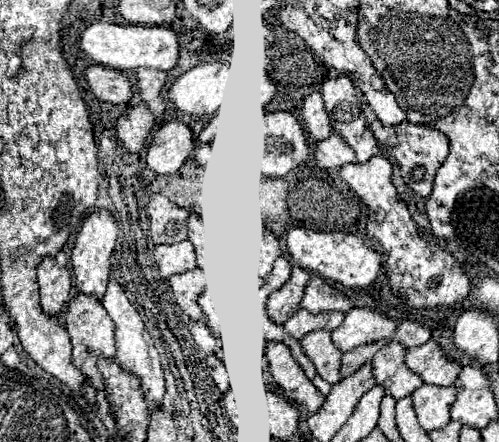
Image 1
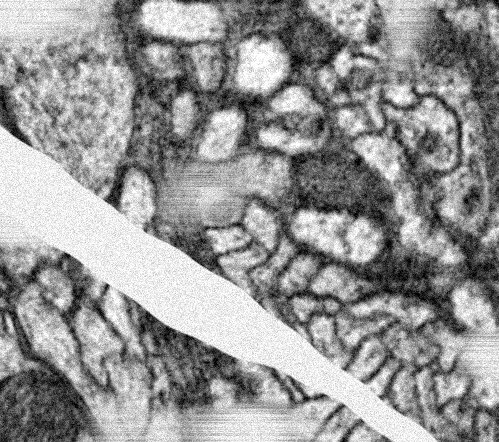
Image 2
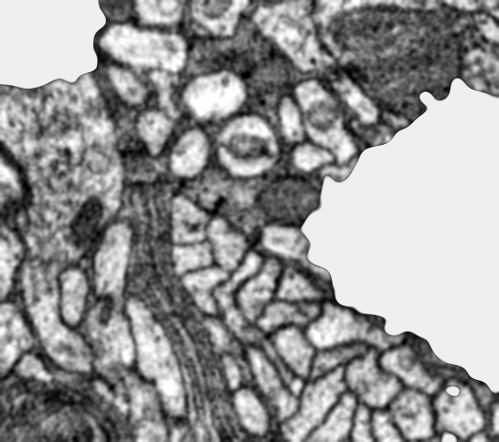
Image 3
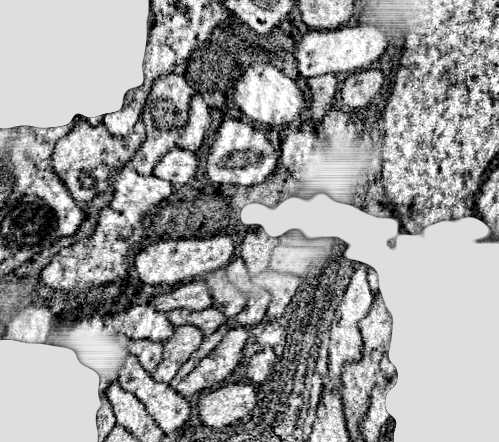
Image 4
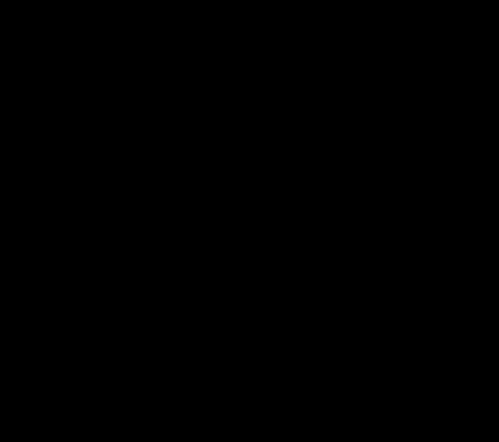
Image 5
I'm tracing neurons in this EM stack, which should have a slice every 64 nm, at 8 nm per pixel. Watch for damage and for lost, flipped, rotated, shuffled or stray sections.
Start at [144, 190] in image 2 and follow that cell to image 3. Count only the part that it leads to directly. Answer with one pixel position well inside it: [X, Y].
[111, 261]

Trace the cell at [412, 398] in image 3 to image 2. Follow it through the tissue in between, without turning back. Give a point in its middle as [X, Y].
[448, 386]

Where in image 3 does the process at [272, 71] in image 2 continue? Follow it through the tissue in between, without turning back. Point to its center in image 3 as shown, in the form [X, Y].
[211, 98]

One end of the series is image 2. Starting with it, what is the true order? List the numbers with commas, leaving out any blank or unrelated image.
2, 4, 1, 3

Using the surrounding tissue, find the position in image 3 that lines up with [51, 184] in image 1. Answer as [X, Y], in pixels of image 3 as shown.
[78, 188]

